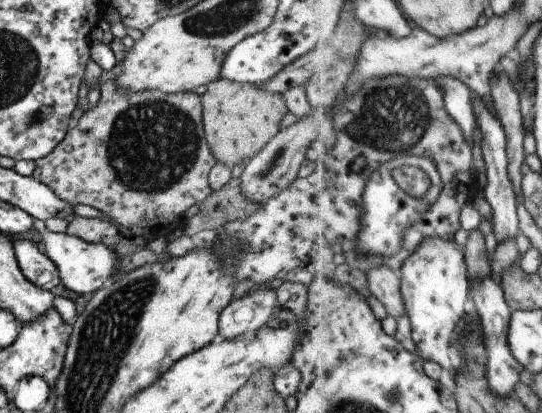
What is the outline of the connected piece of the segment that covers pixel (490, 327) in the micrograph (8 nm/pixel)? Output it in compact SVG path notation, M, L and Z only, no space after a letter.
M491 275L486 279L472 279L471 281L471 307L475 309L481 317L482 333L486 337L483 347L487 350L485 357L486 367L488 367L488 381L492 391L498 397L513 396L525 367L512 355L508 345L508 327L510 327L511 307L506 301L505 291L501 283L492 280Z

